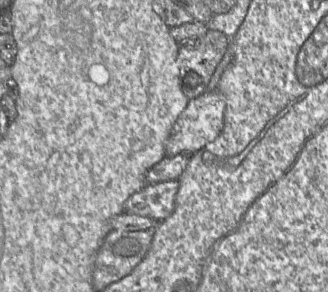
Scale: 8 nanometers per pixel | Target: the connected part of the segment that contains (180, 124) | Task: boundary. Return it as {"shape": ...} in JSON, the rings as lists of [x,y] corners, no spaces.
{"shape":[[[218,91],[189,100],[165,142],[166,156],[193,155],[213,142],[223,128],[226,102]]]}

